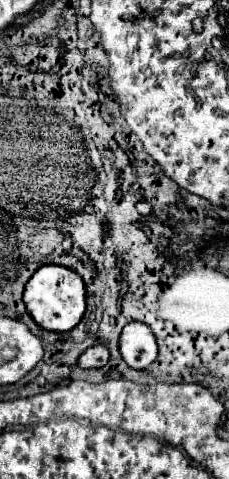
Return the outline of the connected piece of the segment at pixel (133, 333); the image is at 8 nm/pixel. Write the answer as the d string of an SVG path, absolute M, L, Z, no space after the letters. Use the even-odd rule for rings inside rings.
M143 322L125 324L119 336L119 352L131 368L147 368L157 358L157 342L151 328Z

